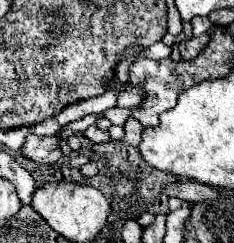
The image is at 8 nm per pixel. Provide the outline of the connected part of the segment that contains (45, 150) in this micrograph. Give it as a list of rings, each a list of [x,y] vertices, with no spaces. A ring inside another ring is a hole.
[[[28,136],[22,154],[38,164],[56,164],[62,158],[60,140],[56,136]]]

